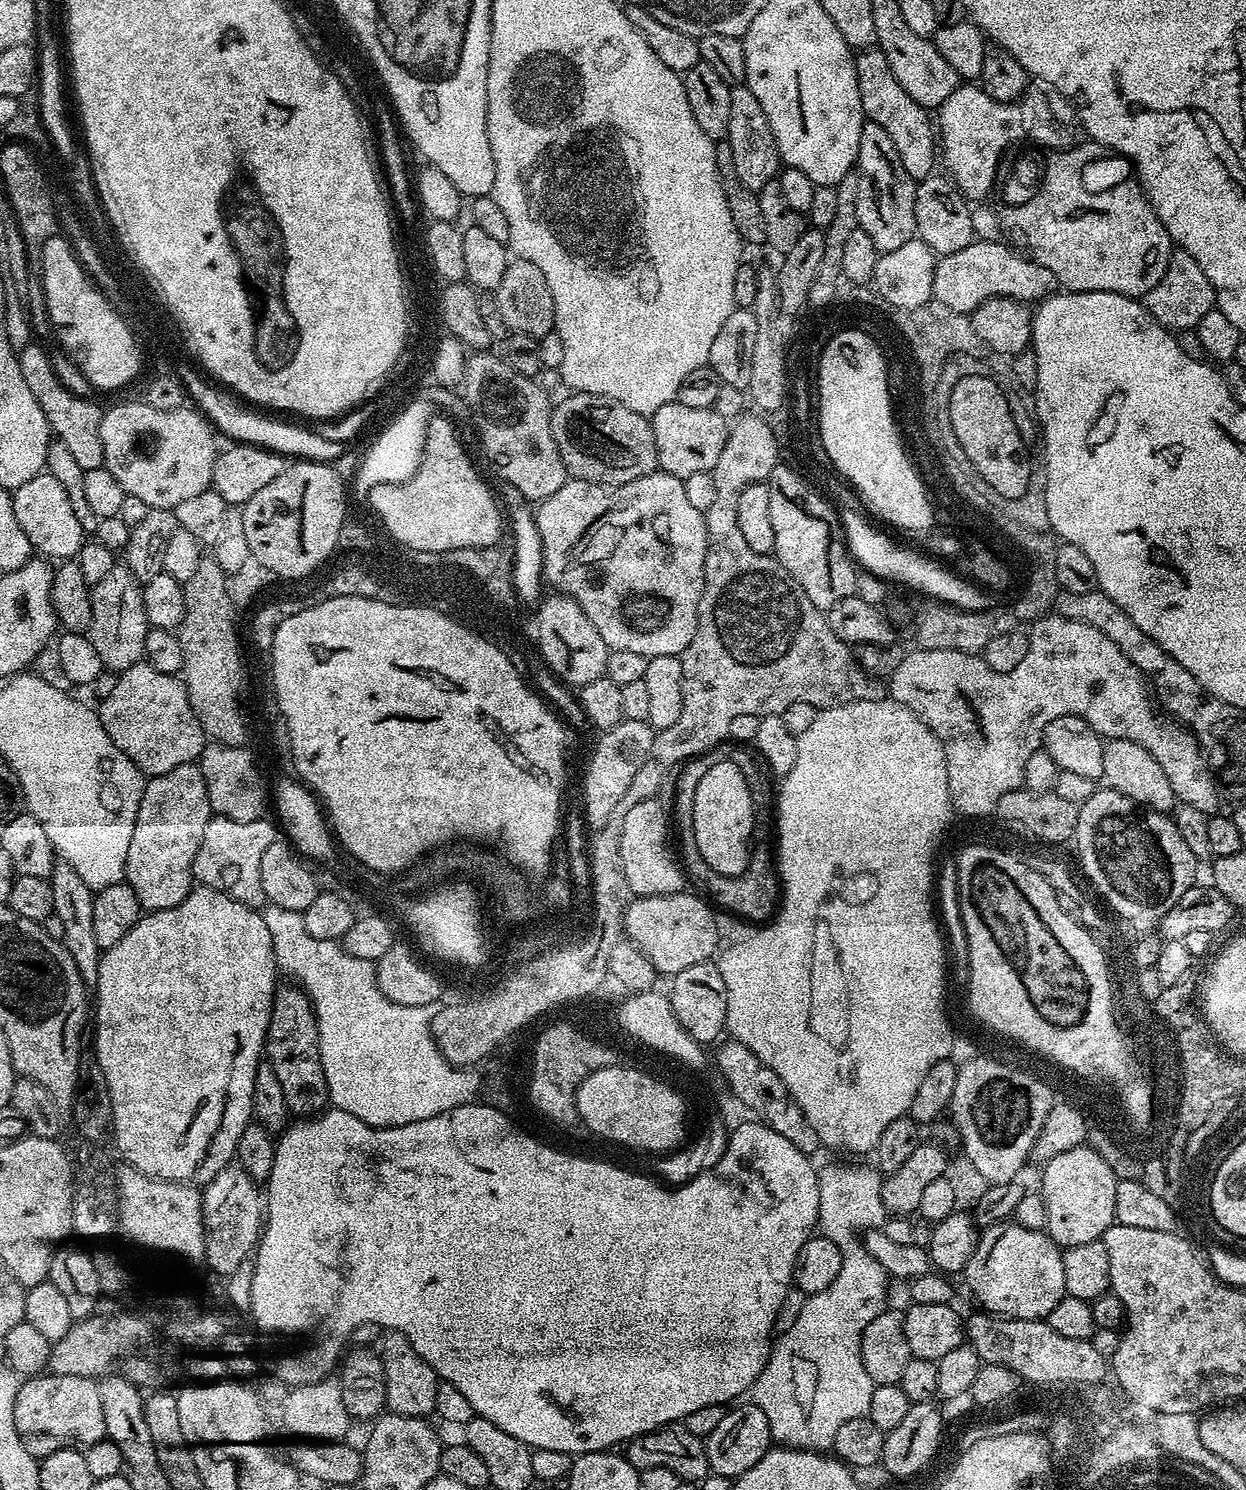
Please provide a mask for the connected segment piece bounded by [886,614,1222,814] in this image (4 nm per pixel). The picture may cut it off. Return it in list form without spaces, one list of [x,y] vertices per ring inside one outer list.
[[[1044,615],[1031,625],[1028,632],[1026,658],[1022,658],[1020,665],[1009,672],[990,670],[980,654],[921,647],[915,651],[909,651],[902,658],[901,664],[887,681],[886,692],[891,699],[897,700],[926,722],[939,740],[947,742],[952,794],[957,804],[987,810],[998,806],[998,798],[1002,798],[1002,794],[1015,792],[1023,785],[1026,761],[1030,759],[1030,754],[1041,751],[1046,726],[1050,726],[1054,718],[1081,716],[1099,736],[1138,742],[1142,750],[1150,750],[1158,766],[1166,770],[1166,778],[1170,778],[1170,786],[1174,786],[1174,794],[1180,804],[1194,806],[1194,810],[1209,814],[1221,811],[1222,789],[1200,743],[1179,723],[1169,723],[1158,711],[1154,700],[1152,705],[1148,697],[1150,688],[1144,676],[1134,662],[1130,662],[1130,658],[1126,658],[1126,654],[1122,654],[1122,650],[1118,650],[1106,634],[1102,634],[1102,630],[1094,630],[1094,626],[1086,626],[1086,622],[1074,622],[1065,616]]]

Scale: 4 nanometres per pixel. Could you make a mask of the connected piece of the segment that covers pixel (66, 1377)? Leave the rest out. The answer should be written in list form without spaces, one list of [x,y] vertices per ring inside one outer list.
[[[41,1374],[23,1381],[14,1401],[14,1423],[19,1438],[34,1457],[43,1458],[63,1448],[89,1448],[94,1442],[105,1439],[106,1417],[102,1414],[100,1385],[91,1376],[74,1374]]]

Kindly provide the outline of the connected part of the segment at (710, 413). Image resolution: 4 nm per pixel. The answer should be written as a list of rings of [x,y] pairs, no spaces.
[[[673,402],[658,406],[650,419],[659,471],[681,478],[711,473],[712,467],[718,462],[718,454],[722,454],[722,446],[726,446],[730,427],[729,421],[723,420],[715,408],[694,410]]]

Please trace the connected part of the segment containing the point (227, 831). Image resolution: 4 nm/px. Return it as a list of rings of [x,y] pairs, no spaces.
[[[213,815],[202,834],[202,846],[194,858],[192,874],[197,885],[222,890],[230,894],[234,902],[250,906],[257,910],[265,907],[266,901],[262,890],[262,854],[278,838],[278,828],[268,818],[254,822],[234,822],[234,818]]]

